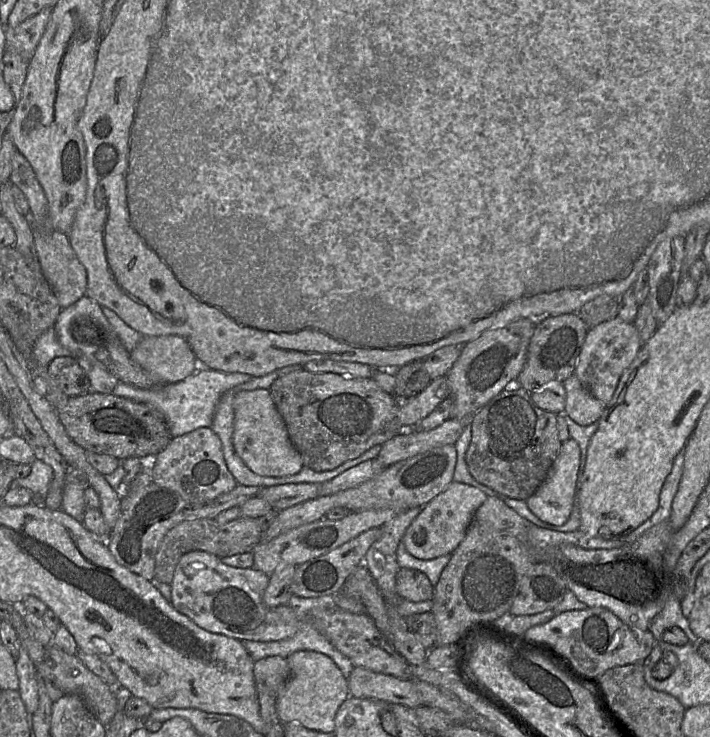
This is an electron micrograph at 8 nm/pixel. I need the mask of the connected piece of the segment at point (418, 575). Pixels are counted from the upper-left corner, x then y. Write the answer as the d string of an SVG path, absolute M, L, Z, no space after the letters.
M400 568L396 576L397 598L412 602L432 600L434 587L421 571Z

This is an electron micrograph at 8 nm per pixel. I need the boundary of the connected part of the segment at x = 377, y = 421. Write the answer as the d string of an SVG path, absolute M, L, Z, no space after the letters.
M305 369L278 377L269 392L281 415L291 443L301 455L303 466L316 472L333 470L361 456L376 445L383 445L405 429L398 416L399 402L381 389L372 378L345 377L333 373L311 373Z

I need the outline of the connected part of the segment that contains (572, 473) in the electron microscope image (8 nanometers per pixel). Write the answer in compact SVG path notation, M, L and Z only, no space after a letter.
M569 438L562 442L560 453L549 469L544 482L536 492L525 501L528 508L537 518L552 525L563 525L568 521L577 493L579 465L580 447L574 439Z

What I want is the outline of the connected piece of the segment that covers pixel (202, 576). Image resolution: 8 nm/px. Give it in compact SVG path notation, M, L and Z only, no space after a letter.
M205 551L182 555L176 564L171 587L170 604L200 628L240 641L272 642L292 637L299 620L288 605L267 608L262 601L269 576L252 568L234 568Z

